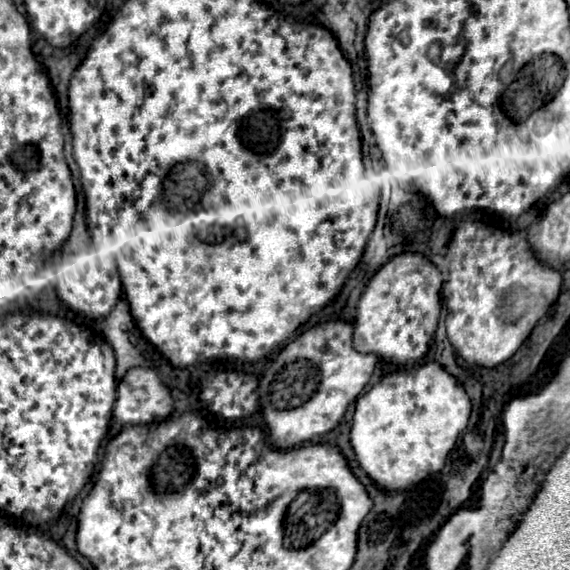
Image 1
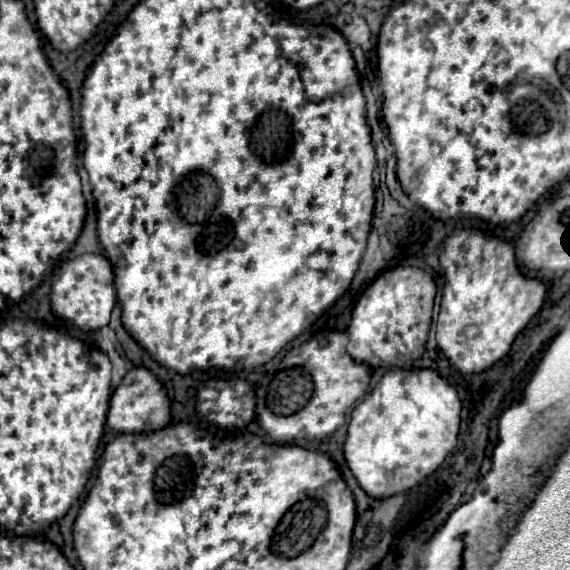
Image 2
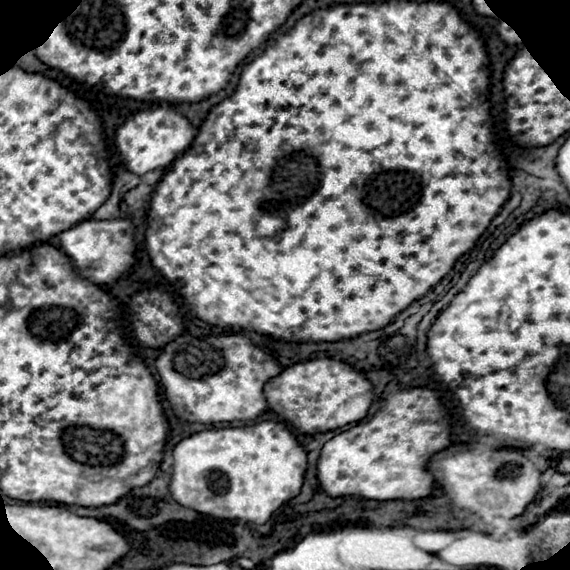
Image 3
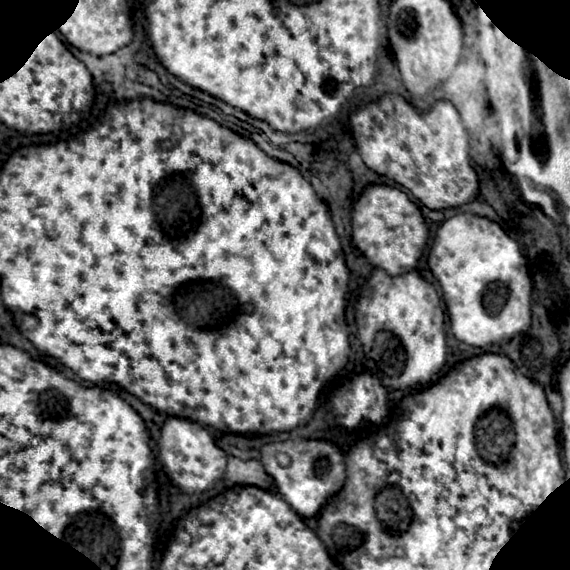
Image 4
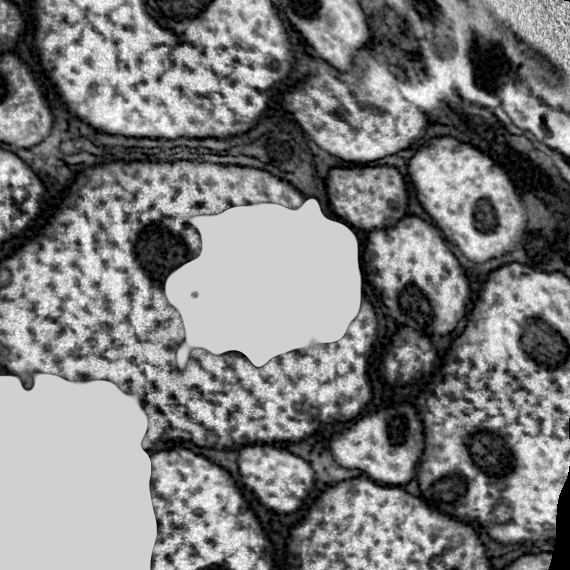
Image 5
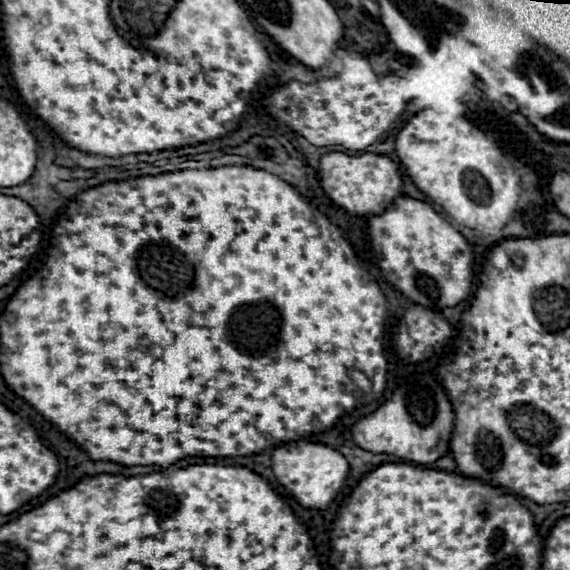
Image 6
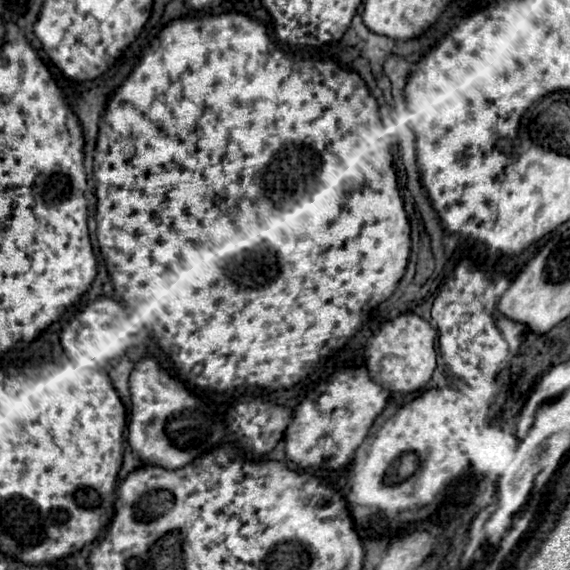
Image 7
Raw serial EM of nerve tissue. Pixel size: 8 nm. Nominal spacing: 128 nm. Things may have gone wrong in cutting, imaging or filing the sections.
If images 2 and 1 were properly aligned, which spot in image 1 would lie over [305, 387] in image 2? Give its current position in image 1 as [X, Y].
[313, 385]

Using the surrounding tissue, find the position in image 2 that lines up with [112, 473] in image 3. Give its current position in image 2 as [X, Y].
[328, 537]

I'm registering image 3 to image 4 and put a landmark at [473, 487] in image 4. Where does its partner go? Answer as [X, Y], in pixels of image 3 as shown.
[39, 410]

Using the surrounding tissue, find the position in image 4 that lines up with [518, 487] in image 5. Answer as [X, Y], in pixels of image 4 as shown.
[417, 563]

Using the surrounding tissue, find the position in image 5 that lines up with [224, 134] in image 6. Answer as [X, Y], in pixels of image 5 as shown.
[247, 127]

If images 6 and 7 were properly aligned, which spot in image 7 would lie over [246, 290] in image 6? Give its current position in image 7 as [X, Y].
[280, 240]

